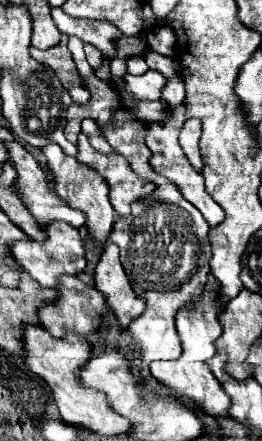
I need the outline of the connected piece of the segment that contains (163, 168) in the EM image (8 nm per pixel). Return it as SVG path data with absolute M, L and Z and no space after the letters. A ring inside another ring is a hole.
M178 105L176 109L168 109L166 113L166 119L164 121L154 121L154 123L148 123L148 133L146 133L146 145L150 147L152 151L152 157L150 157L150 165L156 173L164 175L164 177L170 177L182 191L182 195L194 205L198 207L198 211L204 215L204 219L210 223L210 227L216 227L218 223L222 223L224 219L224 211L222 207L206 193L204 189L204 179L198 171L194 171L194 167L190 167L190 161L186 159L180 143L178 143L178 131L182 129L182 123L186 121L184 117L186 113L186 107L184 105Z

